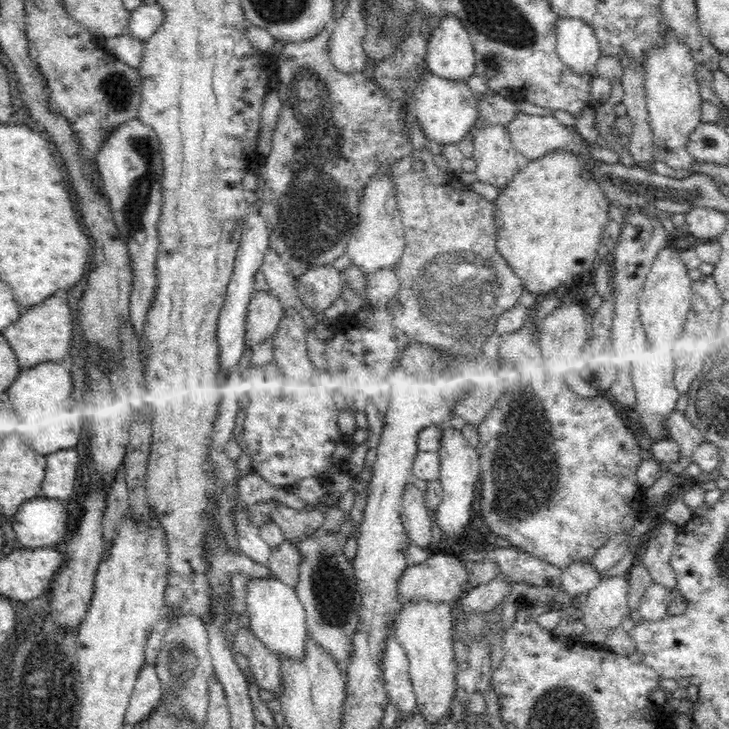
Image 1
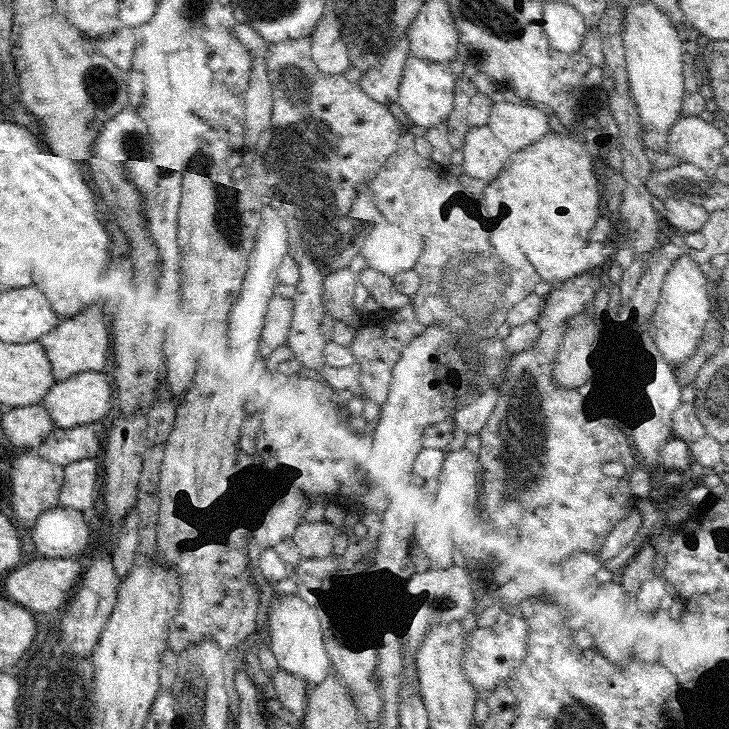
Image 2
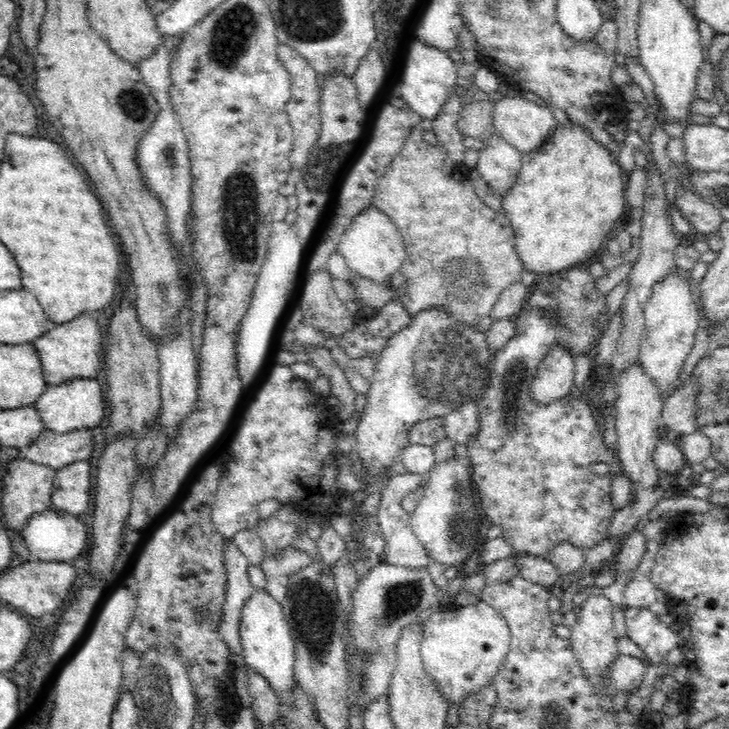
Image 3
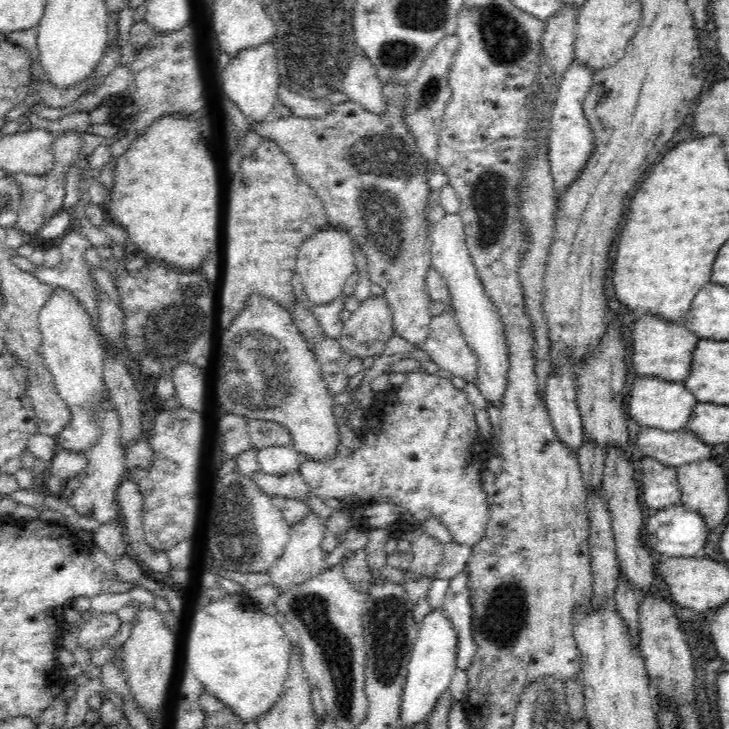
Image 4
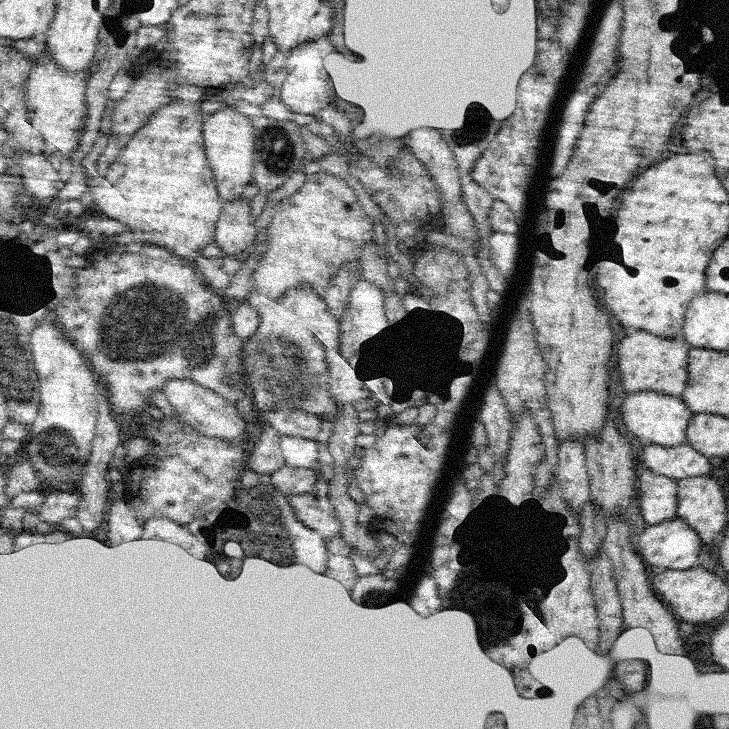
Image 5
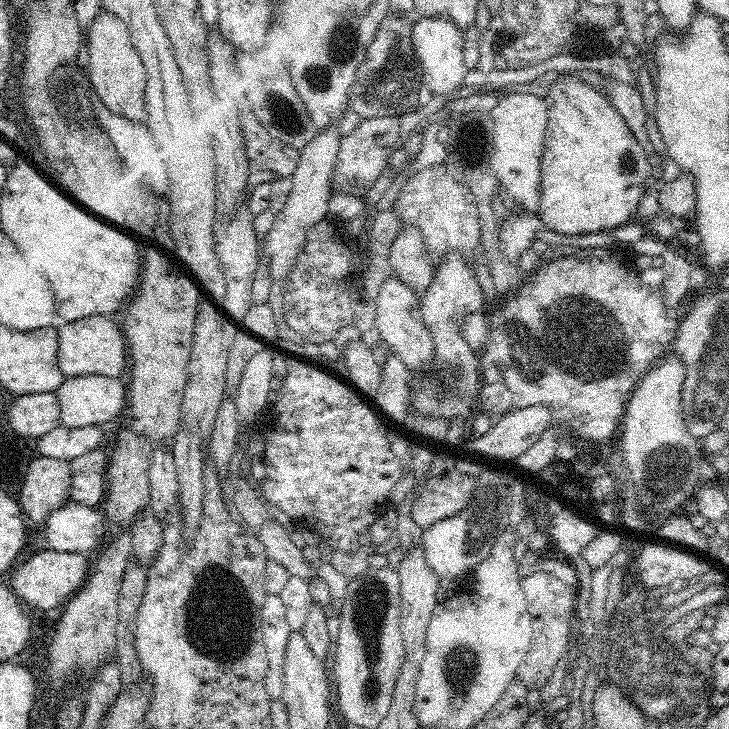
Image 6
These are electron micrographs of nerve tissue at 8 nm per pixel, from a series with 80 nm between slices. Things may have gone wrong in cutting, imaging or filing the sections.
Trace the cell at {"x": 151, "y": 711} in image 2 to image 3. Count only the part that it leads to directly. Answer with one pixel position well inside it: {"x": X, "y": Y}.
{"x": 125, "y": 723}

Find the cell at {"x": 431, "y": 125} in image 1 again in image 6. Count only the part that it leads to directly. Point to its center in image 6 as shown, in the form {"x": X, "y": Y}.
{"x": 439, "y": 46}

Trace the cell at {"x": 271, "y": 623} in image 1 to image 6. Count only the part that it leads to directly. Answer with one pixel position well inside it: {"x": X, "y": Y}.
{"x": 305, "y": 683}

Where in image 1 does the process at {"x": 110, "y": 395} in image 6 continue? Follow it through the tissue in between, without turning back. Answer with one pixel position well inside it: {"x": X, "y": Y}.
{"x": 45, "y": 390}

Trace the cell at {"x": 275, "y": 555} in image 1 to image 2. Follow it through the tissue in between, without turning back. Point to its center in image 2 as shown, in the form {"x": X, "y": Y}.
{"x": 309, "y": 574}

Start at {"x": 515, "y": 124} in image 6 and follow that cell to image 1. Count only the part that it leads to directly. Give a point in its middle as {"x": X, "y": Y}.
{"x": 534, "y": 137}

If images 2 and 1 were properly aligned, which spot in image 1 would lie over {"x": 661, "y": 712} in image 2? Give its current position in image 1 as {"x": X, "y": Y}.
{"x": 647, "y": 704}

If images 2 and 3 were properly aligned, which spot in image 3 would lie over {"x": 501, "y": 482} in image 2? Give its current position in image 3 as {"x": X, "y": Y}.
{"x": 487, "y": 481}

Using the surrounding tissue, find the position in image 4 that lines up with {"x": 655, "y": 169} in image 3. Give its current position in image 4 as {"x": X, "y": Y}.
{"x": 81, "y": 172}

